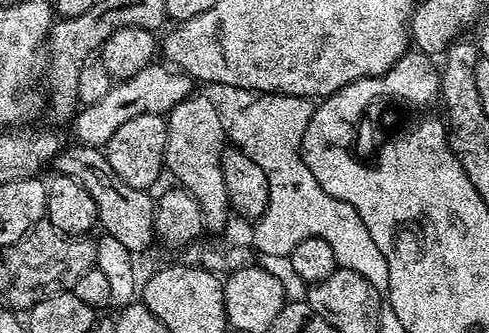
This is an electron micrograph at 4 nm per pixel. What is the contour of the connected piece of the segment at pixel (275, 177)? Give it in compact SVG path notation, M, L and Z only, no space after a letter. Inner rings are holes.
M264 94L252 98L255 99L232 122L230 119L229 138L238 149L257 160L257 164L265 168L265 176L269 176L269 208L254 219L255 231L251 234L254 249L259 249L267 258L286 259L301 240L320 238L333 248L336 267L361 272L369 284L381 292L386 291L389 264L385 264L381 248L373 244L373 236L369 236L369 228L365 228L361 216L357 216L357 208L345 204L345 200L337 200L337 196L329 196L329 192L313 180L313 172L305 168L303 137L316 103L292 94Z

